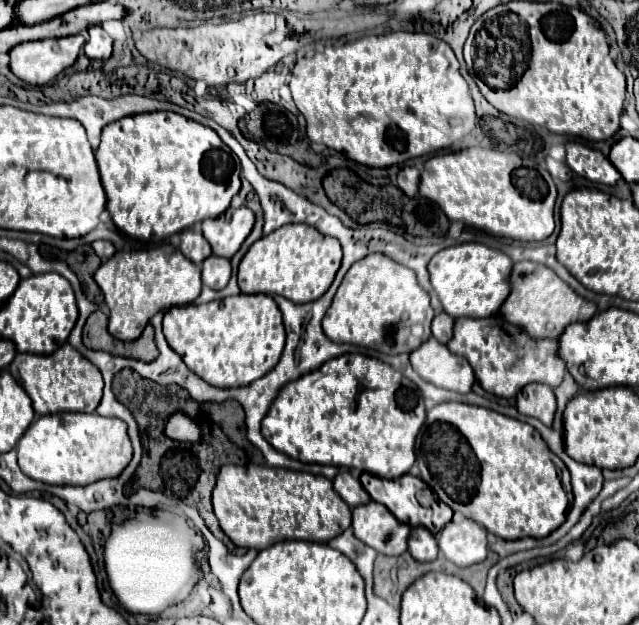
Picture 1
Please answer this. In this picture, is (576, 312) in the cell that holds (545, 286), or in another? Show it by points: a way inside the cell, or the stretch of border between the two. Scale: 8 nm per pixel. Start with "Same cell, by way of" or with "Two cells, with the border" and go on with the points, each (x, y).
Same cell, by way of (560, 293)

